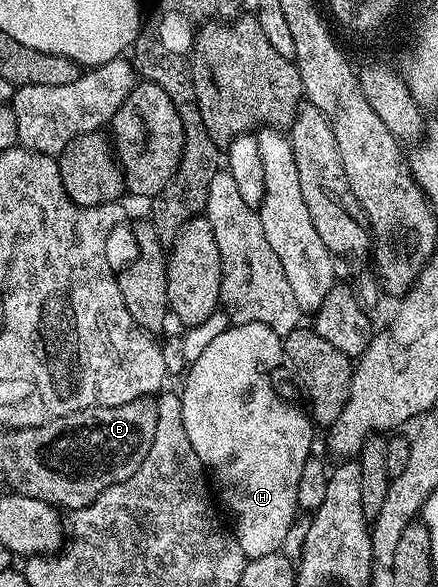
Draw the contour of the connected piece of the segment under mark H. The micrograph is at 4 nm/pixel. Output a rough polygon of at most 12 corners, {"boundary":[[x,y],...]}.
{"boundary":[[230,324],[188,366],[183,427],[249,559],[293,529],[312,420]]}

